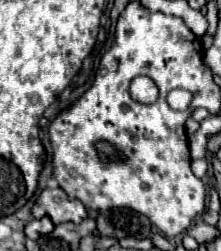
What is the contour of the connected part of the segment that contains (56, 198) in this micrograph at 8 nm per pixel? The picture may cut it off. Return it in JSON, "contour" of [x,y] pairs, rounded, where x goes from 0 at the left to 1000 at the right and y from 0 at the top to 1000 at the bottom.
{"contour":[[[267,745],[258,753],[199,753],[176,793],[158,801],[149,849],[167,873],[213,857],[249,896],[294,888],[294,880],[367,888],[394,865],[394,833],[376,825],[376,809],[348,793],[321,801],[294,777],[294,761]]]}

